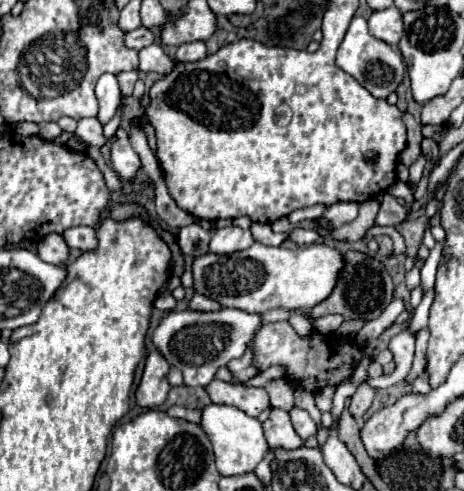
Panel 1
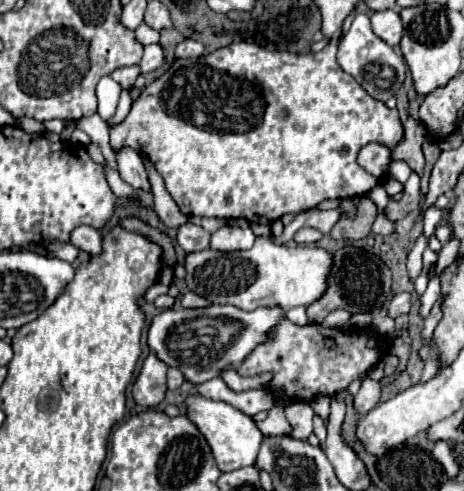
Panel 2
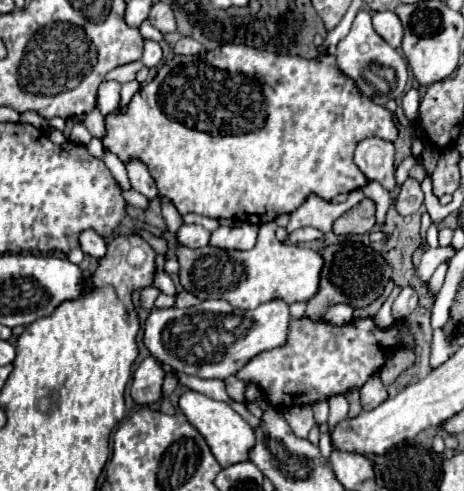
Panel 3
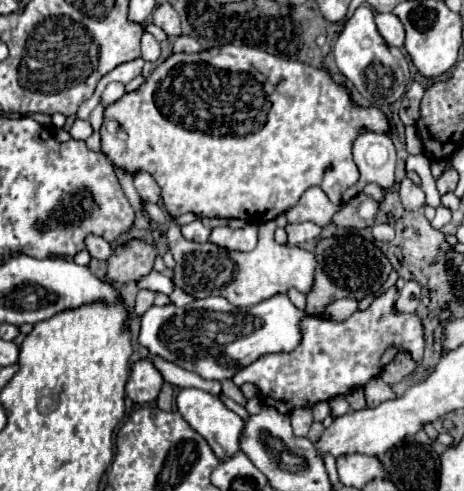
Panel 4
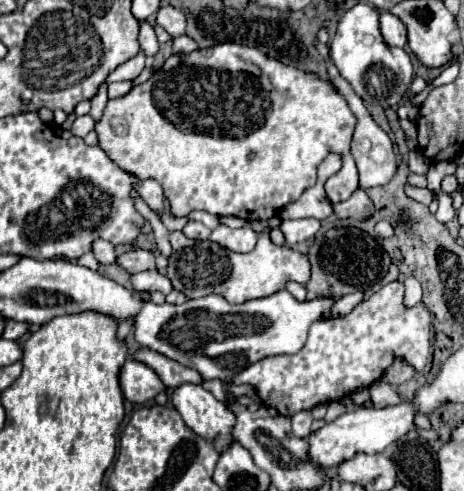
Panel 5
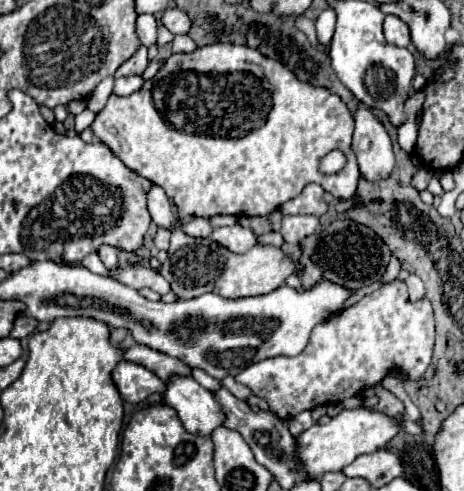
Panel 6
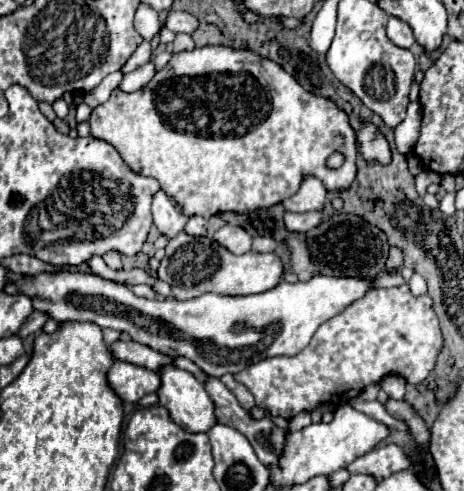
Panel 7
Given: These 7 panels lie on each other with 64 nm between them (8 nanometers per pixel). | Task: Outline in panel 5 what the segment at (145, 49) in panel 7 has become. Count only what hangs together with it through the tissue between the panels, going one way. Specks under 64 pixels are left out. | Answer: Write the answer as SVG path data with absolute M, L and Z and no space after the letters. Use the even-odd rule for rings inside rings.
M138 52L134 58L130 58L128 62L120 64L120 66L106 78L106 82L112 84L112 82L116 82L116 80L134 80L134 78L144 70L144 60L146 60L144 52Z

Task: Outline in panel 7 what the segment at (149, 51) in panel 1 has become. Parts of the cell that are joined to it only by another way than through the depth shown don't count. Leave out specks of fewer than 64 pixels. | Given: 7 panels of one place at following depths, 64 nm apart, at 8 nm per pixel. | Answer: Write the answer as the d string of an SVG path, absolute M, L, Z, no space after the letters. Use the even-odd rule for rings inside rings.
M140 4L134 16L134 26L144 40L152 40L154 34L160 30L160 16L154 8L148 8L148 4Z

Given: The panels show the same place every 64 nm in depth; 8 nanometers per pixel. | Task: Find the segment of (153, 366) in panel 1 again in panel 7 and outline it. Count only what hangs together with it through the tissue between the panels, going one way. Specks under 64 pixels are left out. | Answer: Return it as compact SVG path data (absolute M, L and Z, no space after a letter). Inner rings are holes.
M116 360L108 370L108 384L124 402L138 402L142 396L158 390L160 378L148 368Z

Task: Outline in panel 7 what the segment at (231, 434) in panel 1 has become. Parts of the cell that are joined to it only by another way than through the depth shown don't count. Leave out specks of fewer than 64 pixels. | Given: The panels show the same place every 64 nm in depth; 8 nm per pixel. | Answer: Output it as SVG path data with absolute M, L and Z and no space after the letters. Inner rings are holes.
M164 364L164 368L160 368L158 374L162 384L156 394L160 398L160 406L168 408L172 422L180 424L180 428L184 428L186 432L208 432L216 424L216 416L214 416L214 404L206 394L202 382L198 382L190 372L180 370L172 364Z

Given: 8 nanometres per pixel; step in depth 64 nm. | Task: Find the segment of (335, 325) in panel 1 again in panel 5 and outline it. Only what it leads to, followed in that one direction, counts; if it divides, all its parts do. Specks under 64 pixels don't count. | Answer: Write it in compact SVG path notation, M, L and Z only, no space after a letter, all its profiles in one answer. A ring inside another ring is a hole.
M354 292L354 294L342 296L342 298L334 304L332 316L344 316L344 314L348 314L358 302L362 302L362 298L364 298L364 292Z

